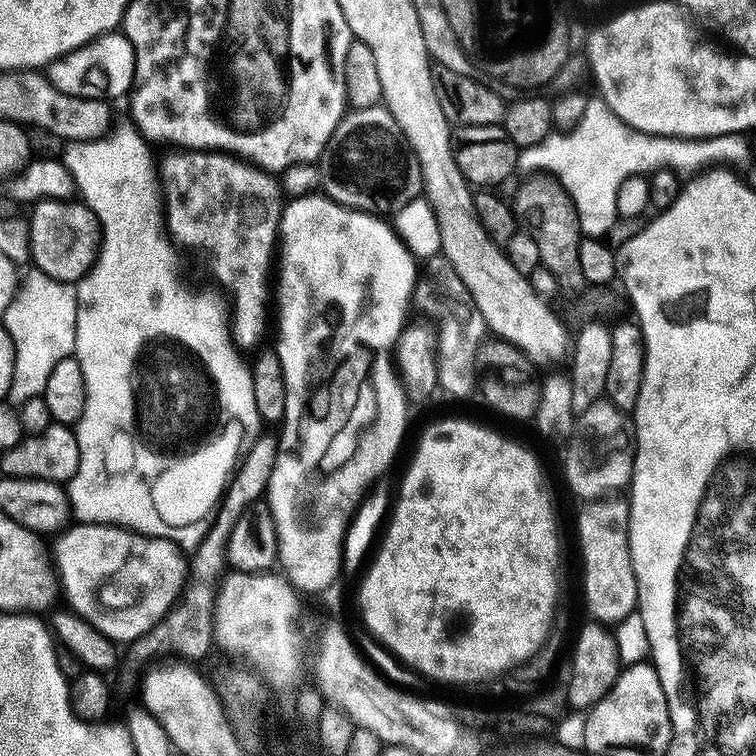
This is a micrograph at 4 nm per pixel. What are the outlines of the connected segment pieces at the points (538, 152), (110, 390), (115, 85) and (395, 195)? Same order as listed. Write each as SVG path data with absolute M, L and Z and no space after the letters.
M600 98L589 99L582 122L578 122L578 126L572 132L550 134L540 144L530 146L529 149L534 152L534 156L542 156L542 170L552 170L551 175L572 197L581 233L588 238L607 237L610 226L618 218L616 214L618 186L622 186L622 182L626 182L626 178L657 171L652 165L652 142L650 142L650 138L636 140L636 136L630 134L630 131L624 132L624 128L620 126L620 119Z
M102 252L91 270L79 280L74 288L76 297L74 360L80 363L78 371L84 385L84 413L74 425L80 461L78 470L66 484L70 508L75 519L80 522L123 526L129 530L143 529L144 480L148 480L148 500L152 503L153 510L160 515L161 522L168 528L188 528L191 524L198 523L199 520L207 521L213 515L241 459L242 449L249 439L248 431L251 428L261 427L262 421L254 406L252 370L246 360L244 364L243 358L240 357L242 352L229 328L228 309L223 304L223 298L221 296L196 296L196 292L184 292L184 288L180 288L180 280L176 280L176 264L172 264L172 256L168 256L168 268L152 268L152 272L140 272L133 270L131 266L123 268L114 261L116 261L116 256L112 256L112 252Z
M109 30L103 36L97 36L63 55L57 56L47 65L46 79L65 96L81 96L83 100L99 100L107 97L108 88L114 95L120 96L129 91L134 79L134 57L132 43L120 30Z
M384 106L357 108L341 116L340 125L332 131L326 146L320 151L318 171L323 195L337 204L343 204L345 208L355 208L358 212L369 214L395 214L411 200L421 199L424 190L418 158L408 145L408 139L402 134L398 122L394 122Z

